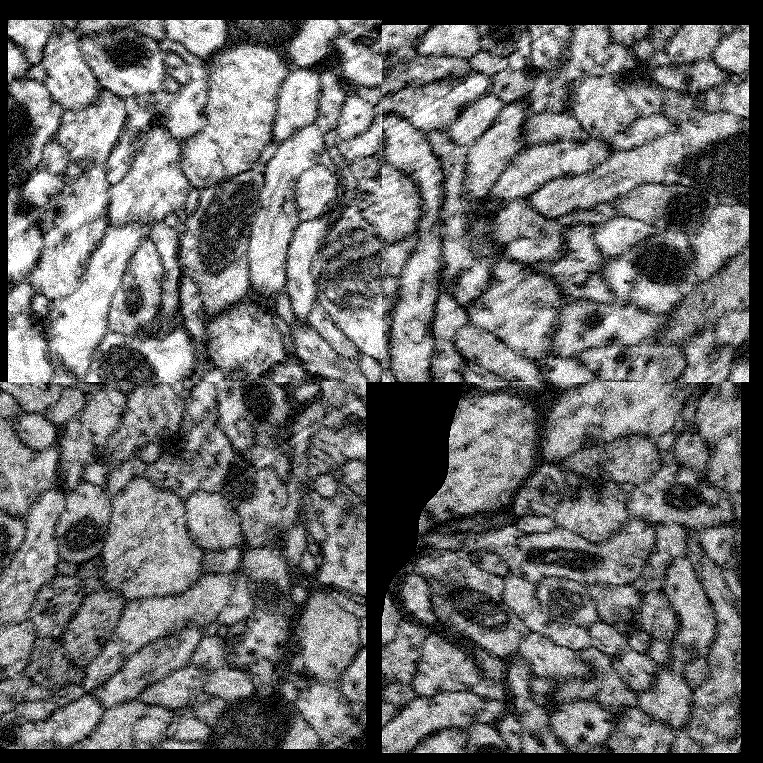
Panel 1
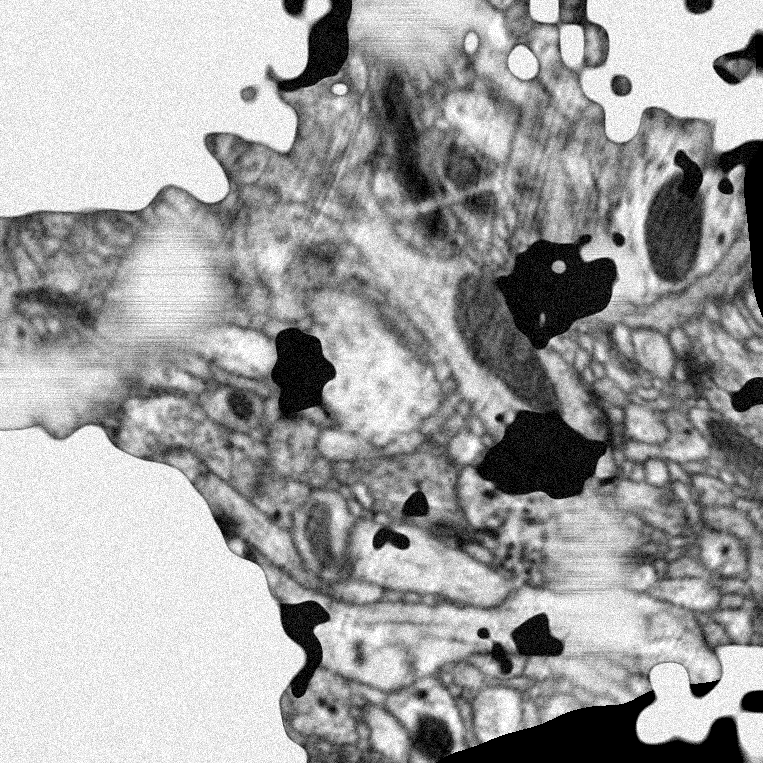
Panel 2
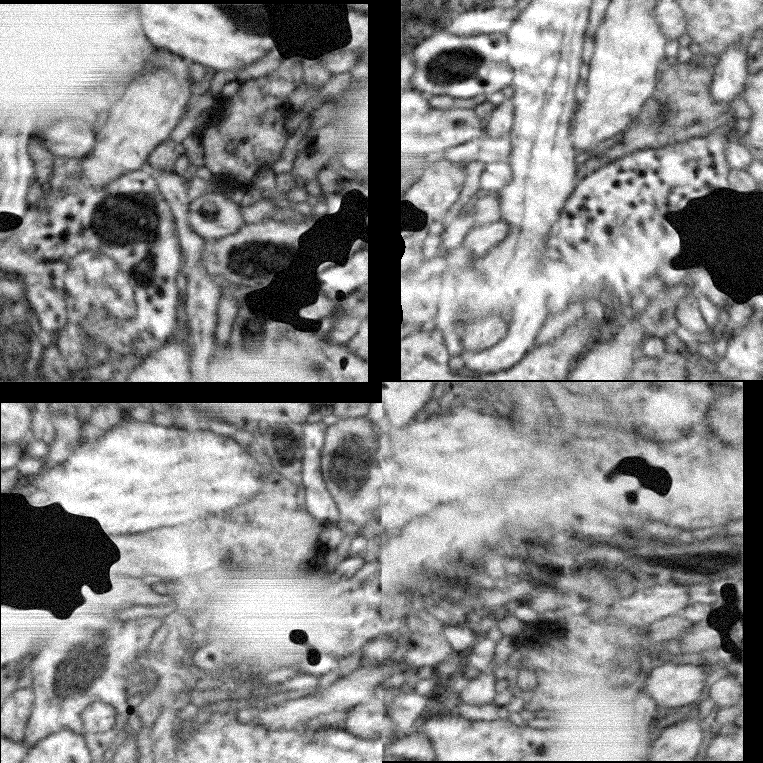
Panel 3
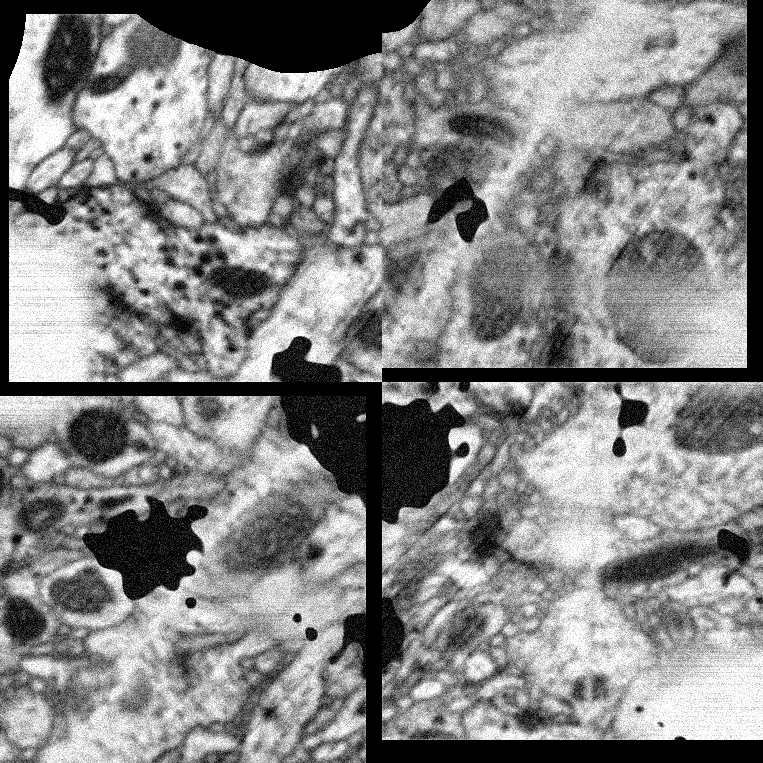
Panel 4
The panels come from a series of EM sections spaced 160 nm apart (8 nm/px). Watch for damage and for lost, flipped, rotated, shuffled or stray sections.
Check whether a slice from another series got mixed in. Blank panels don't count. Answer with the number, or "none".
1

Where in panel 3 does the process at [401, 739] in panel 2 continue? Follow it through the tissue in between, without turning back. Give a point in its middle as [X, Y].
[479, 21]

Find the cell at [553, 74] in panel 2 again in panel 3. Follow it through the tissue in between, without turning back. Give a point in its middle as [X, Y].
[673, 685]

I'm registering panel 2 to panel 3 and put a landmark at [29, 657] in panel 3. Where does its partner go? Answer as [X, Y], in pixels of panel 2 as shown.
[165, 411]

